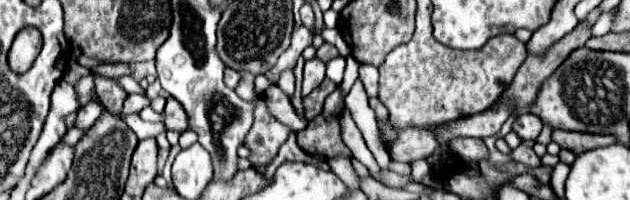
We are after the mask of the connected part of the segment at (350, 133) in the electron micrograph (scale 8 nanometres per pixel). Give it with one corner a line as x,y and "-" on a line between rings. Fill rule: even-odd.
344,107
342,113
340,113
340,125
342,125
342,139
344,139
344,143
348,145
348,149
352,151
354,159
358,159
360,163
364,163
364,165
370,169
372,177
374,177
376,181
380,181
382,169
378,167
378,163
374,161
372,153
368,151
368,147
366,147
366,143
364,143
364,139
362,139
362,133
360,133
358,127
354,125
354,121
352,121
352,117
350,117
350,111
348,111
346,107

